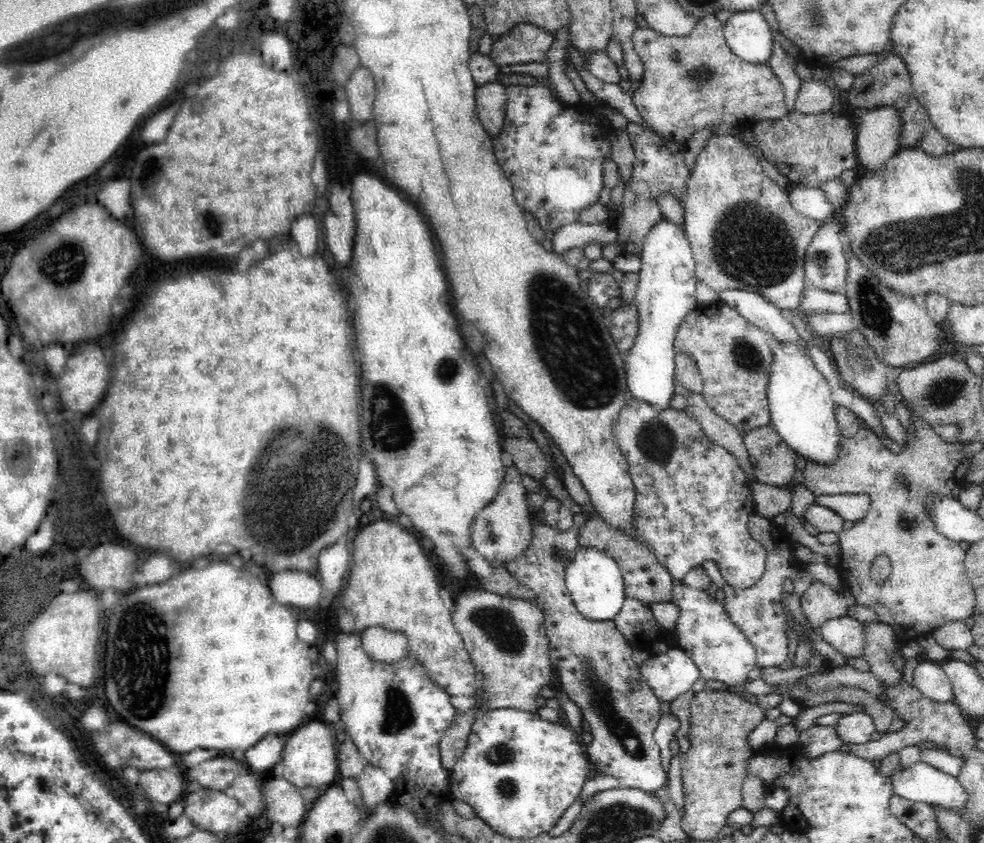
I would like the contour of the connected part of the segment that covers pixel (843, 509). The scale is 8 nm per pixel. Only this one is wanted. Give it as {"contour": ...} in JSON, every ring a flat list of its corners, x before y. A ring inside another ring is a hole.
{"contour":[[836,494,836,496,816,496,814,504,838,512,848,522,860,522,868,514,872,500,866,494]]}

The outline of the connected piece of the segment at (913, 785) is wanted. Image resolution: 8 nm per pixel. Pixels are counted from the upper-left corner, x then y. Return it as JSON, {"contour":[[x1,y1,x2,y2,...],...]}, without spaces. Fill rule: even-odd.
{"contour":[[918,762,902,772,894,772,892,788,896,796,912,802,926,802,928,806,942,806,952,810,966,808,968,792,960,786,958,778,940,772,938,768]]}

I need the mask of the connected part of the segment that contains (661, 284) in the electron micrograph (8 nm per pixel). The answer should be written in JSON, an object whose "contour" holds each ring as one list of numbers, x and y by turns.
{"contour":[[668,218,658,222,644,240,642,252,642,268,640,282,636,290,636,308,638,308,638,338,626,360,626,378,630,396,648,402,654,410,670,408,670,400,674,396,674,380,676,380,676,352,674,340,678,326,684,318,698,308,696,302,696,260,690,248,690,242,684,234,684,226,672,224]]}

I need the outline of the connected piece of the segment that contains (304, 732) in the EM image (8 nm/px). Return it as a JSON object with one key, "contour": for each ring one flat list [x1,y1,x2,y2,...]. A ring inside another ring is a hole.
{"contour":[[314,720,314,722,304,722,304,726,300,726,284,744,284,754,282,754,282,764,284,764,284,778,298,790,306,788,306,786,314,786,320,788,320,792,324,794,336,780,338,776,338,742,334,732]]}

